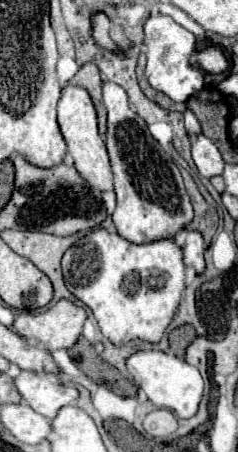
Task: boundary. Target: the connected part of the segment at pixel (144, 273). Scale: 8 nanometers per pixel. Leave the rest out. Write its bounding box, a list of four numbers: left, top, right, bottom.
[62,227,186,345]

